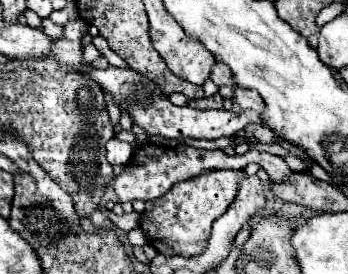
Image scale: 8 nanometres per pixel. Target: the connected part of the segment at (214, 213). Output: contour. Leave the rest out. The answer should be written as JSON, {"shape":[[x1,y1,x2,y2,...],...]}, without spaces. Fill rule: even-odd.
{"shape":[[220,170,220,172,204,172,192,180,180,182,172,186,158,200,150,200,142,214,142,230,148,242,156,248,156,252,164,256,198,256,206,248,210,238,212,222,222,216,230,204,234,202,240,182,246,178,244,170]]}

